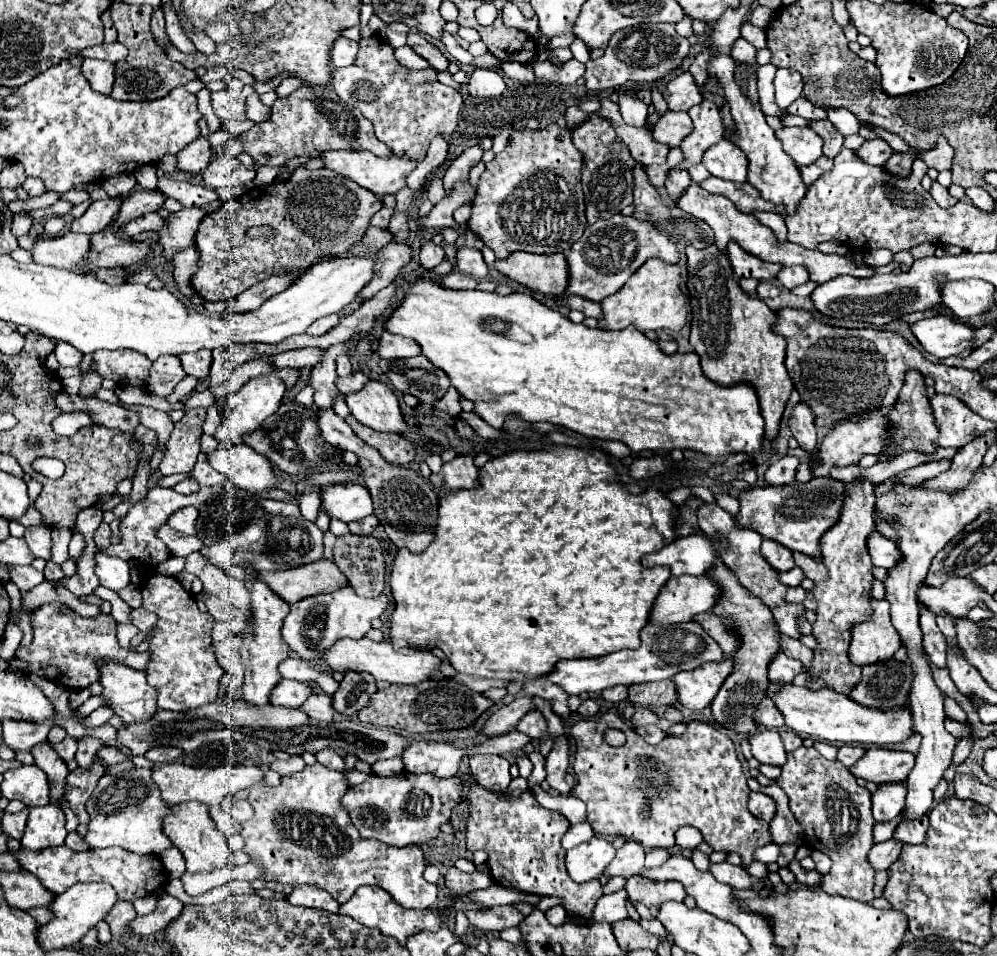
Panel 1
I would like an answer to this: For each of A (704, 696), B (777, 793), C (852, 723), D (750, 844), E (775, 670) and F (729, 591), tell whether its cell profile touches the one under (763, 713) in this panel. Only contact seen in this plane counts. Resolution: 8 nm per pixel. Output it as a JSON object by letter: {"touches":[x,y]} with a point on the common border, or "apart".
{"A":"apart","B":"apart","C":{"touches":[778,709]},"D":"apart","E":"apart","F":{"touches":[755,712]}}

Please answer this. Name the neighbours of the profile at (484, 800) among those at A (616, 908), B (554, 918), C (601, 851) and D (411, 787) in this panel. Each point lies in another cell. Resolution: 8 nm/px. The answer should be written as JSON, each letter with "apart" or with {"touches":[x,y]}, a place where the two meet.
{"A":{"touches":[594,907]},"B":{"touches":[565,909]},"C":{"touches":[573,879]},"D":{"touches":[466,789]}}

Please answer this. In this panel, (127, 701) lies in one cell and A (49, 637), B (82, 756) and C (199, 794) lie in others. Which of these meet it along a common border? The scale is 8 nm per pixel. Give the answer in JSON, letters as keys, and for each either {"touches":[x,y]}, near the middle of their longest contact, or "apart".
{"A":{"touches":[117,663]},"B":"apart","C":"apart"}

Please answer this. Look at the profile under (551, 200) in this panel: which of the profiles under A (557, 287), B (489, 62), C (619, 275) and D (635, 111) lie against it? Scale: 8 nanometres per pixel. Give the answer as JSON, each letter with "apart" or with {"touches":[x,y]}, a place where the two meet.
{"A":{"touches":[531,253]},"B":"apart","C":{"touches":[577,240]},"D":"apart"}

